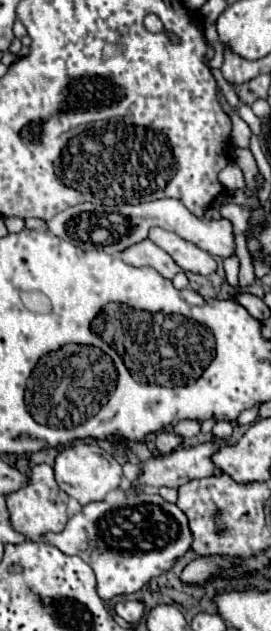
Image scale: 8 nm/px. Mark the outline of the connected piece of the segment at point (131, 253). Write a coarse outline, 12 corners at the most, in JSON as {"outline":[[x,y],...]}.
{"outline":[[152,240],[122,252],[130,266],[150,266],[168,280],[182,268]]}

